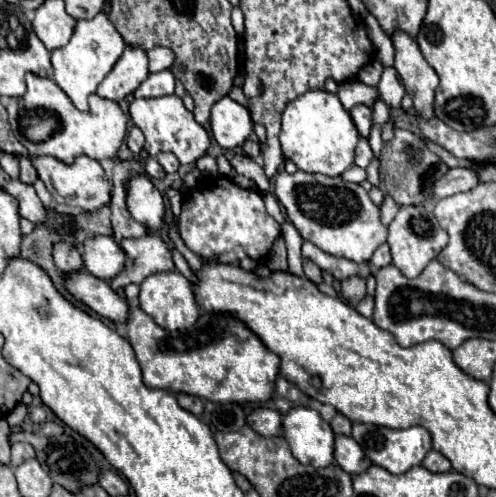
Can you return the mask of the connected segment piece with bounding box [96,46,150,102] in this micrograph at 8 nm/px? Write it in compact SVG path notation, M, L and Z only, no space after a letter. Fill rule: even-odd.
M126 46L120 60L114 64L112 72L98 86L98 96L120 102L132 94L142 80L148 78L148 56L146 50L136 46Z

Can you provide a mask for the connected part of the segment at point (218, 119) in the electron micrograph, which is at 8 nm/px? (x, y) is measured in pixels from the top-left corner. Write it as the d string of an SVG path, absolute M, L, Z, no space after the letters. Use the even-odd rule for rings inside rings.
M228 96L218 100L212 106L210 126L212 126L212 134L216 142L222 148L242 146L254 130L250 112L242 104L230 100Z

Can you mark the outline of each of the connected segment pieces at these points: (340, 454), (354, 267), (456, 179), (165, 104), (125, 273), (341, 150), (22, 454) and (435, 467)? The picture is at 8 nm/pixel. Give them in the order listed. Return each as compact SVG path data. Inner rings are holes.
M336 436L334 458L336 458L336 464L342 470L346 470L350 476L358 476L372 466L372 462L366 458L358 442L352 440L350 436Z
M304 242L302 246L302 256L310 258L312 262L316 262L322 270L330 272L336 280L344 280L348 276L360 276L360 278L368 278L372 274L370 262L364 264L356 264L352 260L344 260L344 258L334 258L322 250L318 250L314 244Z
M452 168L444 178L440 178L434 184L434 194L436 194L436 200L438 200L438 198L444 198L444 196L452 196L456 192L468 192L478 184L480 184L480 178L478 178L476 170Z
M160 96L160 98L142 98L130 104L130 118L146 136L146 154L156 156L158 152L172 152L180 164L194 164L200 156L206 154L210 146L208 130L194 120L194 114L188 112L178 96Z
M158 234L120 240L120 248L126 252L126 268L110 282L114 290L124 288L130 282L140 284L150 274L174 270L172 252Z
M326 90L306 92L290 102L282 114L282 152L302 172L340 176L344 170L354 166L354 148L358 144L358 136L360 134L356 132L350 114L342 108L338 96Z
M16 442L12 446L12 466L18 466L28 458L34 458L34 448L28 442Z
M430 450L426 454L426 458L422 460L422 466L428 468L430 472L450 472L452 470L452 464L440 452L436 452L436 450Z

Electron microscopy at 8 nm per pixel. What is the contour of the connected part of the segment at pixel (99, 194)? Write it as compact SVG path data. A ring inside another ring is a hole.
M40 156L34 160L34 168L38 170L38 176L44 180L48 192L52 194L52 198L58 204L68 204L68 206L80 206L88 212L100 210L104 206L108 206L110 202L110 192L112 192L112 184L104 174L104 168L88 158L88 156L78 156L76 162L72 166L66 166L64 162L52 158L52 156Z

